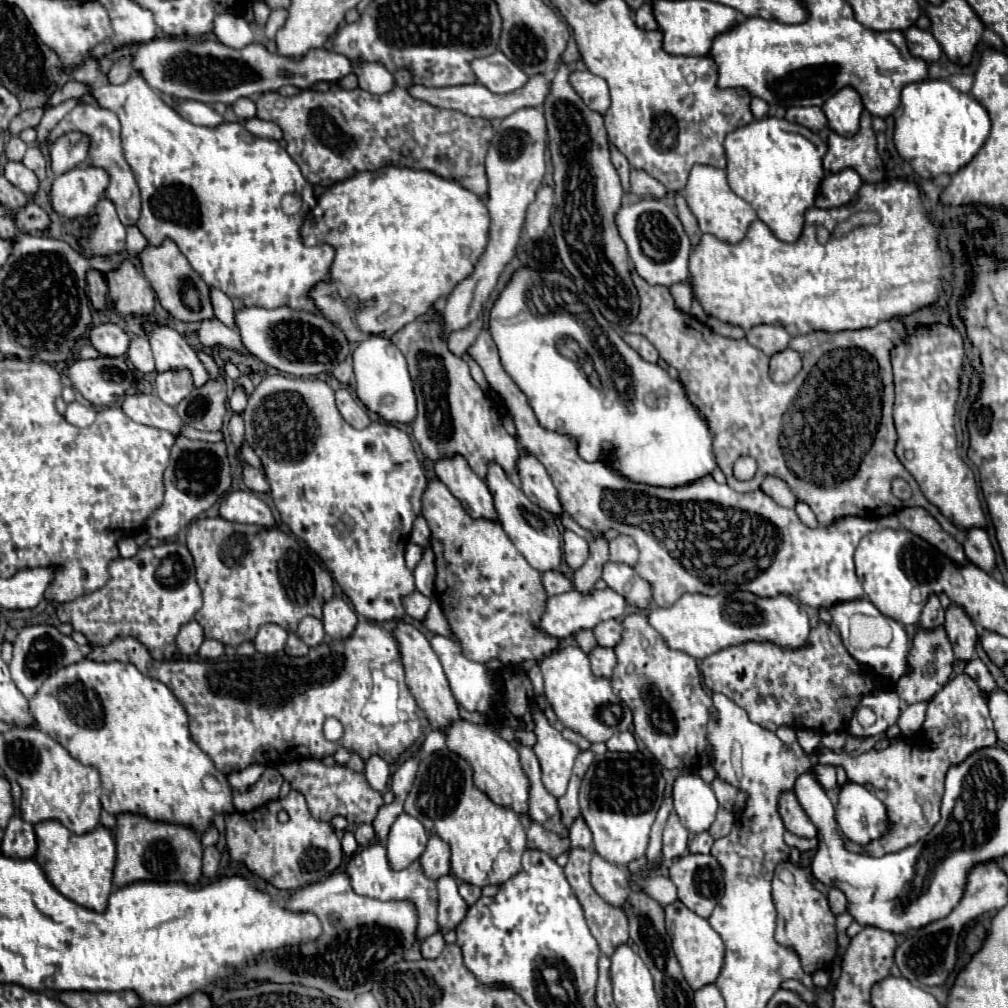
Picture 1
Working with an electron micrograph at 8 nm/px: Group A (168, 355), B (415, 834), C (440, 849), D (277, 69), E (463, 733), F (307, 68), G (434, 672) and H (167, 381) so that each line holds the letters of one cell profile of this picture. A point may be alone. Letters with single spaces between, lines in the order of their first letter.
A
B
C
D F
E
G
H

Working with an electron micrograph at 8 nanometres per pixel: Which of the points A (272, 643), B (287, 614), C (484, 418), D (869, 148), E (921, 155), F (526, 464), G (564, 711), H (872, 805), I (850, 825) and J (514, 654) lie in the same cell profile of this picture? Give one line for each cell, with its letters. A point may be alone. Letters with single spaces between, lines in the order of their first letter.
A
B
C
D
E
F
G
H I
J

